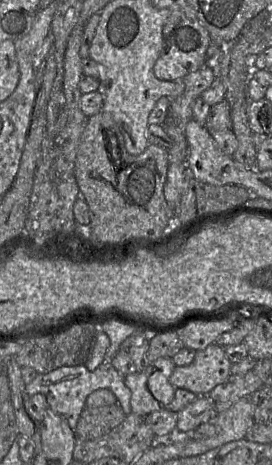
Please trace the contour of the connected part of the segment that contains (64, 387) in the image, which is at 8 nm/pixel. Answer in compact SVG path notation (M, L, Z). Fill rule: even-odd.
M103 362L94 371L89 371L84 364L63 366L46 374L38 374L25 386L26 393L31 397L37 393L45 395L49 407L59 416L66 419L71 430L75 431L79 417L86 407L88 396L98 389L109 389L114 393L124 413L131 414L131 391L124 382L124 377L111 364Z

